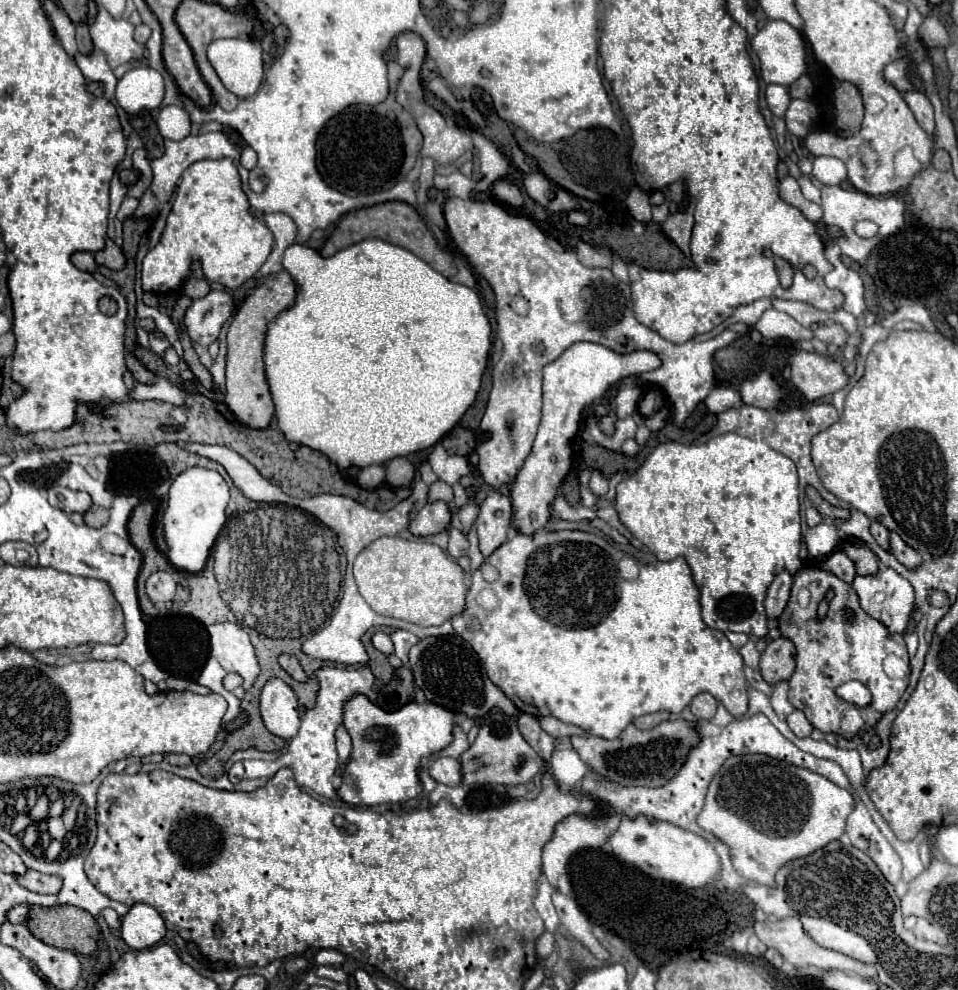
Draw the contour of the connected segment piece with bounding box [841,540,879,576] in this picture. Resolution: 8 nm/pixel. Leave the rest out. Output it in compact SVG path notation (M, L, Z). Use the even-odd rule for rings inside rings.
M845 540L845 542L841 544L841 550L855 562L857 574L861 574L861 576L877 574L877 570L879 570L877 556L875 556L867 546L861 546L861 544L847 542L847 540Z

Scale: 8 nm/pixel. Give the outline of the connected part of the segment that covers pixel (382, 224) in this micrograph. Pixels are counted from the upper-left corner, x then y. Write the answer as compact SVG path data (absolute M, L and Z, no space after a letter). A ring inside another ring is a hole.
M383 202L383 204L375 204L375 206L369 206L369 208L359 208L359 210L353 210L349 214L345 214L341 218L339 226L335 228L335 232L323 244L321 256L329 258L329 256L337 254L341 248L347 248L347 246L357 244L357 242L367 240L367 238L379 238L379 240L397 244L397 246L417 254L423 262L433 266L433 270L437 270L445 278L453 278L457 274L457 266L453 264L453 256L447 250L439 248L437 240L429 232L429 228L423 222L423 218L405 202Z

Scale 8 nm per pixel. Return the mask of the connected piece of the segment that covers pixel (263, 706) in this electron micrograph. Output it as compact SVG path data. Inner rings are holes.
M269 680L260 695L260 712L266 728L291 740L299 730L299 704L293 690L283 680Z

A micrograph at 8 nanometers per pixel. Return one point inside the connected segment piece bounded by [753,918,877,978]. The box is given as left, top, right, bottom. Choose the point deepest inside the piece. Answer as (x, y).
(787, 936)

